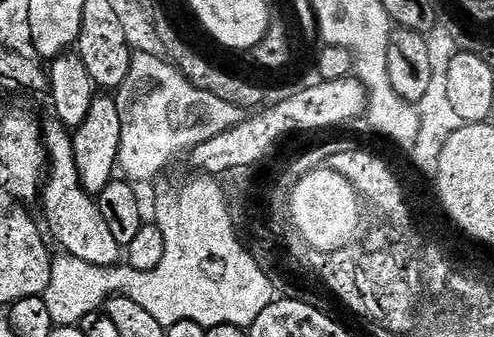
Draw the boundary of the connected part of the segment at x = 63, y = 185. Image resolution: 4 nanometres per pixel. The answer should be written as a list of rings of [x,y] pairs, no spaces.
[[[53,124],[46,129],[48,166],[46,180],[42,185],[44,217],[48,220],[49,229],[47,232],[50,237],[52,232],[51,240],[56,240],[62,247],[60,249],[74,259],[82,259],[85,263],[102,268],[119,266],[122,261],[122,246],[118,239],[114,239],[110,227],[106,227],[106,219],[102,219],[99,204],[82,187],[69,130]]]

